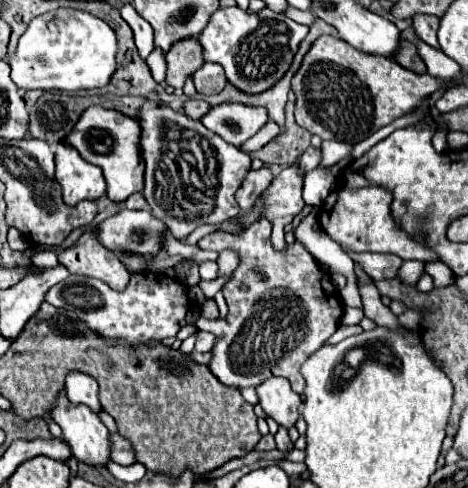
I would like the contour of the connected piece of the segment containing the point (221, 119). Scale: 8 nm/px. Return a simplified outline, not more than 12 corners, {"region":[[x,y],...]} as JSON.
{"region":[[214,105],[200,119],[234,147],[266,121],[266,107]]}

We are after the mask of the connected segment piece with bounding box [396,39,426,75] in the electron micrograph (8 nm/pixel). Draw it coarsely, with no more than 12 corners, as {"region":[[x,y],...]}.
{"region":[[402,39],[396,61],[402,67],[426,73],[426,65],[410,41]]}

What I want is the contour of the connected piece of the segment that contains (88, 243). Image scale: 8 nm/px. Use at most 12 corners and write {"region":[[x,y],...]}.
{"region":[[92,231],[58,261],[74,275],[128,287],[124,263]]}

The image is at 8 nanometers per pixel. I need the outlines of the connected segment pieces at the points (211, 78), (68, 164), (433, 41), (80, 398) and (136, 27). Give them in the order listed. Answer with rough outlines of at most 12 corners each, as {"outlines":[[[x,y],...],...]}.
{"outlines":[[[204,63],[194,85],[212,95],[224,89],[226,75],[218,63]],[[58,143],[56,181],[68,205],[106,193],[100,167]],[[416,13],[412,25],[416,35],[438,47],[436,15]],[[70,371],[66,393],[72,403],[100,411],[98,383],[90,375]],[[130,3],[120,15],[134,31],[140,57],[146,59],[154,47],[154,31]]]}

